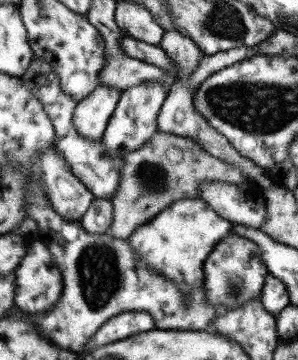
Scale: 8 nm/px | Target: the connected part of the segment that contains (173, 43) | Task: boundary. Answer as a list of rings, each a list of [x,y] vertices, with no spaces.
[[[165,30],[160,47],[178,64],[178,79],[185,83],[196,72],[200,59],[203,57],[201,49],[188,37],[178,30]]]

